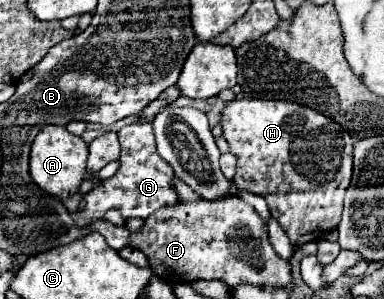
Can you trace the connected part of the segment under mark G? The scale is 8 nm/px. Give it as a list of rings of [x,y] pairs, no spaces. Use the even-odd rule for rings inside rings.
[[[152,123],[126,125],[118,131],[118,139],[122,145],[118,173],[114,177],[106,179],[106,183],[100,183],[90,193],[86,193],[82,203],[80,203],[80,211],[76,215],[90,219],[90,221],[96,221],[96,219],[104,219],[106,211],[116,209],[122,213],[122,217],[146,219],[160,207],[176,205],[178,193],[170,185],[174,171],[170,169],[170,165],[166,165],[162,161],[162,157],[156,151],[156,139],[154,139]]]

